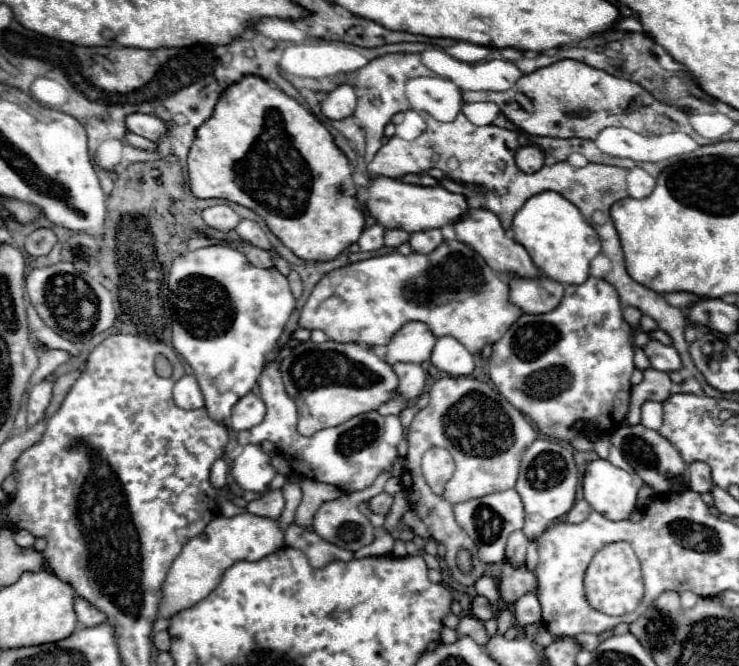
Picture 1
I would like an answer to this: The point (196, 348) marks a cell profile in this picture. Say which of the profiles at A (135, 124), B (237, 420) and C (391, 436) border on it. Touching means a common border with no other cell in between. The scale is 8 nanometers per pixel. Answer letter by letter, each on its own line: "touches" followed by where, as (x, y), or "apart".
A: apart
B: touches (236, 403)
C: touches (259, 375)

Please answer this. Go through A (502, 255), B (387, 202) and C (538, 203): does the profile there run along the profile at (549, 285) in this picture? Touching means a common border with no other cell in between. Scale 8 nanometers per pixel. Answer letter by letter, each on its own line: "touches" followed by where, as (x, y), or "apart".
A: touches (525, 276)
B: apart
C: touches (553, 279)

